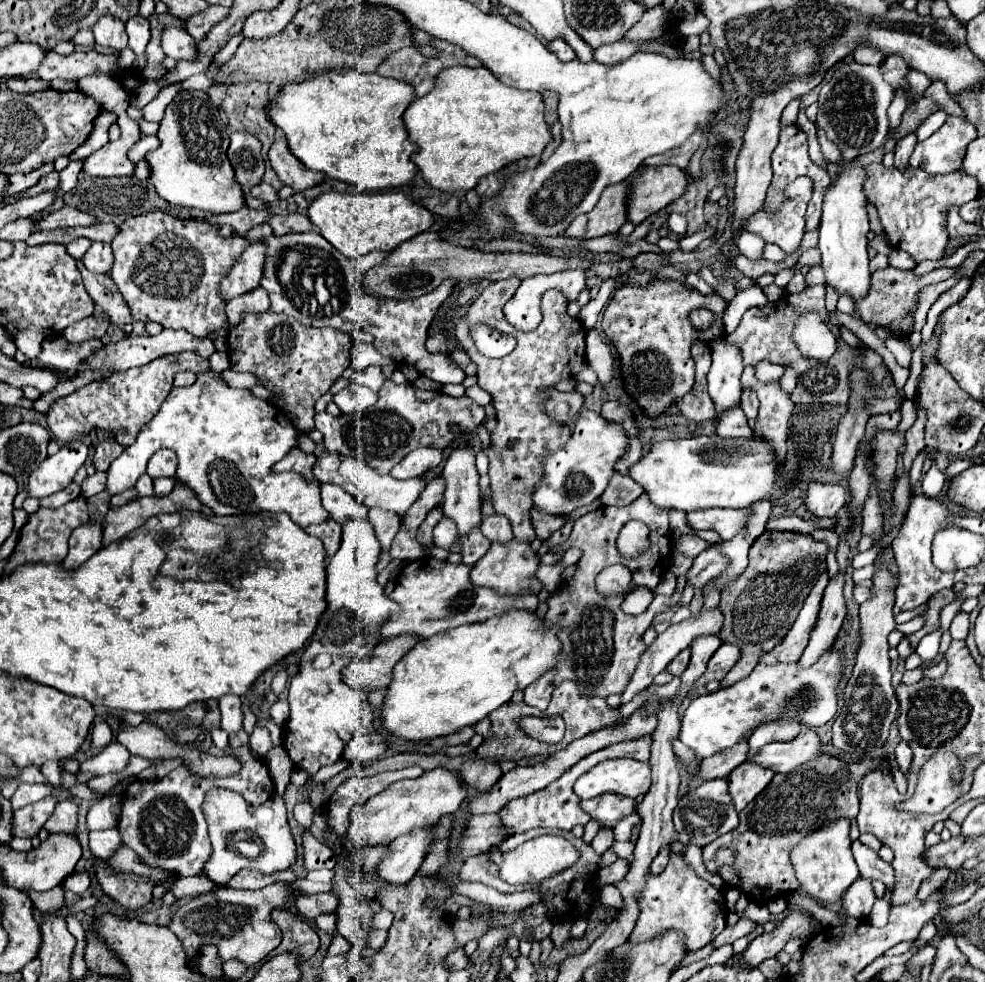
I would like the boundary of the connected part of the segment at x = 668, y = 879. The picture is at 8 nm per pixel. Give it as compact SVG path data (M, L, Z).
M670 853L666 869L660 875L648 875L644 889L638 893L640 915L634 931L630 933L630 943L646 943L668 931L676 931L684 935L686 949L702 949L708 945L724 927L726 927L726 905L724 893L714 889L704 879L692 875L682 861L680 853Z

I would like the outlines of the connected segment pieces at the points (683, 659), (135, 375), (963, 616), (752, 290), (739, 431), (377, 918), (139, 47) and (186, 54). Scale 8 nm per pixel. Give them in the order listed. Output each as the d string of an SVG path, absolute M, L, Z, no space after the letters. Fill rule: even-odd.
M684 649L668 663L666 671L672 675L682 675L682 671L688 667L688 661L690 661L690 649Z
M192 351L164 355L142 367L132 367L110 379L94 381L66 397L56 399L48 411L48 427L56 439L66 441L66 443L76 441L82 435L86 435L90 431L90 427L100 427L100 429L108 429L112 433L112 437L118 439L118 443L128 447L134 443L140 427L144 423L148 423L160 411L160 405L164 403L166 395L170 393L172 379L178 371L200 373L200 371L208 371L208 369L210 369L208 361L198 357Z
M960 611L960 613L952 619L950 635L952 635L952 639L962 639L962 641L968 637L968 613Z
M752 285L744 291L738 291L738 295L727 304L726 311L724 311L726 333L732 333L738 327L745 311L752 309L752 307L764 307L764 303L768 303L768 299L758 285Z
M730 407L720 413L716 419L716 435L720 437L752 437L752 429L748 427L748 419L742 407Z
M382 908L379 912L377 912L372 919L372 925L374 928L388 930L392 925L394 920L394 914Z
M134 15L126 23L126 33L128 33L128 47L136 53L134 67L140 67L140 71L142 71L144 65L146 65L144 49L150 41L150 23L148 23L148 19L144 19L142 15Z
M166 27L162 33L162 49L174 61L196 61L198 59L198 41L188 35L184 29Z

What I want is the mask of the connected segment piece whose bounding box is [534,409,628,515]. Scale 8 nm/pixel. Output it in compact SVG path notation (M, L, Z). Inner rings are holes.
M584 409L576 419L568 443L546 459L542 483L536 487L534 493L534 507L550 515L568 515L576 507L590 505L604 493L610 477L614 475L614 463L622 455L626 455L626 451L628 451L628 435L624 427L604 419L596 411ZM574 475L582 475L586 479L570 479Z

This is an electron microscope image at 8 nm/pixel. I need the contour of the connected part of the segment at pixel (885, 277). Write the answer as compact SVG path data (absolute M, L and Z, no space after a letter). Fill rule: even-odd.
M886 267L886 269L878 269L872 273L870 277L870 289L868 295L860 301L856 301L856 311L854 315L858 319L862 319L864 323L872 323L876 327L886 327L890 329L894 335L908 335L912 329L912 321L910 321L910 311L916 307L916 295L922 287L930 285L930 283L938 283L944 279L954 277L960 271L960 267L942 267L942 269L934 269L922 277L912 275L912 271L900 271L894 267Z

